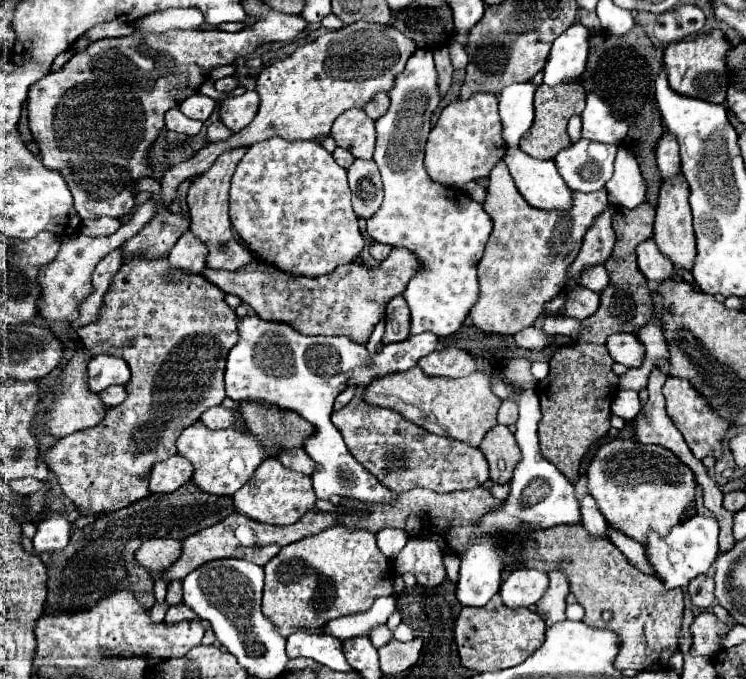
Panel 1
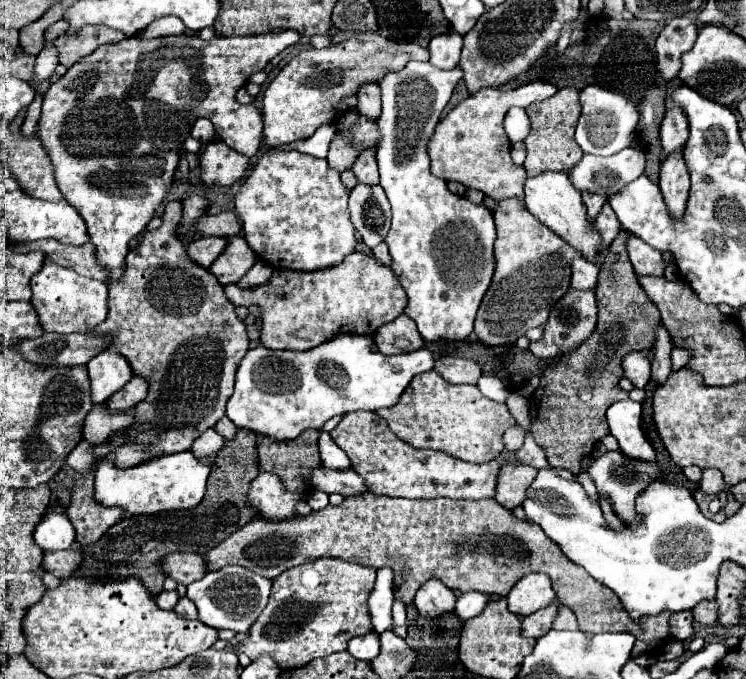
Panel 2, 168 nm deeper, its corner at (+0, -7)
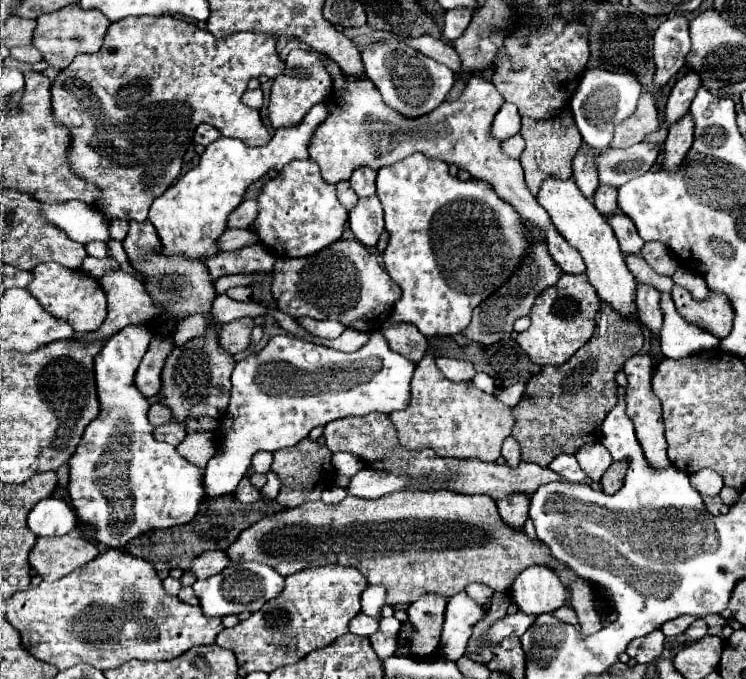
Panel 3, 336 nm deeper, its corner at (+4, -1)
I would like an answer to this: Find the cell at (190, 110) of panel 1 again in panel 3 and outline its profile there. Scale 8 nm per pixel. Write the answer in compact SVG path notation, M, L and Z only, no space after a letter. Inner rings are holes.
M200 124L200 126L196 128L196 132L194 132L194 142L206 146L206 144L214 142L218 136L220 136L220 132L218 132L214 126L210 126L210 124Z

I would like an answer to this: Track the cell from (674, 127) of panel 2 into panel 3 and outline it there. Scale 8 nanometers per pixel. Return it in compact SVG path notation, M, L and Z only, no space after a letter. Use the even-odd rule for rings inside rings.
M694 72L686 74L682 80L678 80L674 84L668 104L666 104L666 110L664 110L664 118L666 118L668 126L676 124L680 118L684 118L690 112L690 102L698 88L700 88L700 78Z

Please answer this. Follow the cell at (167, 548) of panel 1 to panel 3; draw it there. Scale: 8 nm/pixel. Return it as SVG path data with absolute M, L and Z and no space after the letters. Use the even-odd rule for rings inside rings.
M210 550L210 552L200 554L200 558L192 560L190 572L196 578L208 578L208 576L214 576L214 574L222 572L228 564L230 564L230 560L222 550Z

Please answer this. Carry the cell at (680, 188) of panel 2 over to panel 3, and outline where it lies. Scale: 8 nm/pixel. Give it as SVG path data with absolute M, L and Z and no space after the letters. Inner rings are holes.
M684 116L676 126L670 126L668 138L664 142L662 150L662 170L666 172L676 172L686 158L690 146L694 140L694 122L692 116Z

